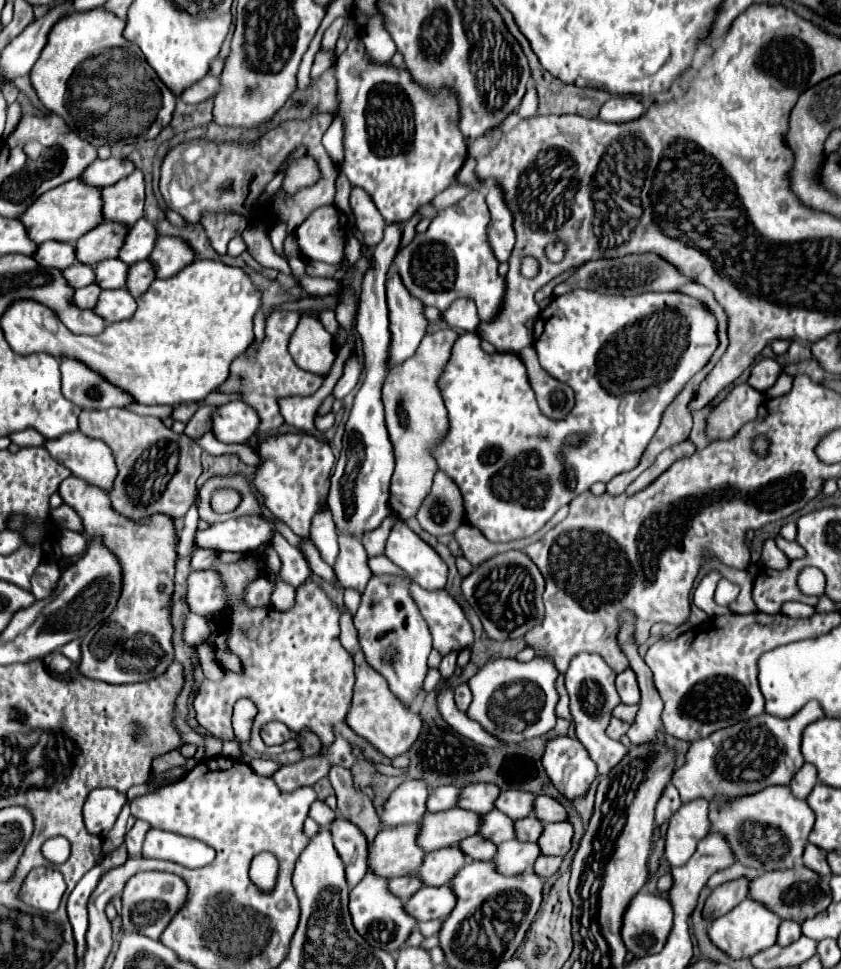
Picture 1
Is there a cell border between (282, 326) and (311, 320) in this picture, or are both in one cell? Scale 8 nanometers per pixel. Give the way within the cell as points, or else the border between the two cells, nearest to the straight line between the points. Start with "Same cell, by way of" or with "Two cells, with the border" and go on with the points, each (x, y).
Two cells, with the border (298, 313), (297, 327), (289, 338), (288, 351), (300, 369), (325, 376)

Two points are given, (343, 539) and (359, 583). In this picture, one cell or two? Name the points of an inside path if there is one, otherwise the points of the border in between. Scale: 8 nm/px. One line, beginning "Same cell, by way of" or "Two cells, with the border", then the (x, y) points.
Same cell, by way of (358, 554)

